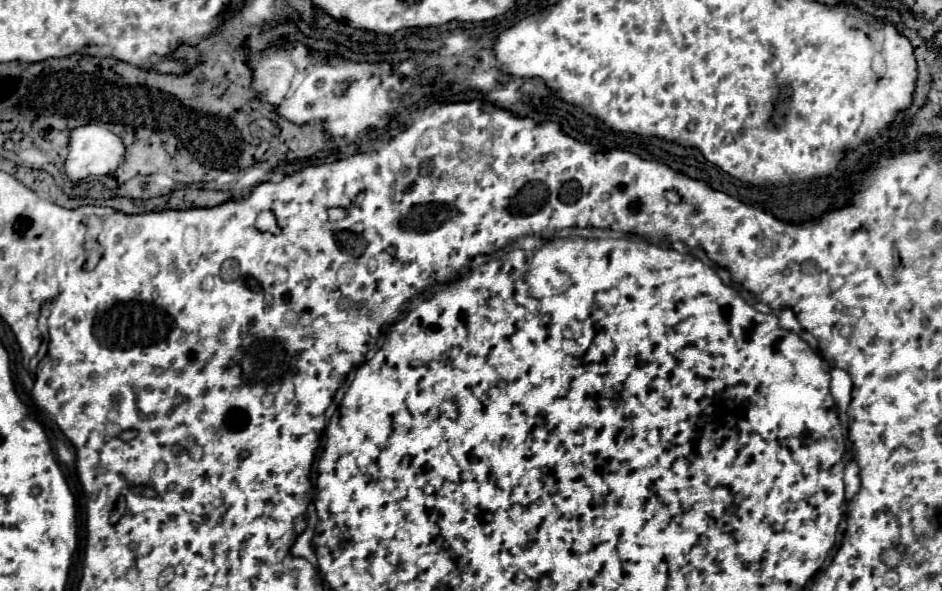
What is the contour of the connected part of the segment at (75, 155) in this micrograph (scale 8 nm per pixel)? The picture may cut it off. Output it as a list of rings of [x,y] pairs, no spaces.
[[[91,121],[71,131],[67,175],[71,181],[81,181],[87,175],[109,175],[123,161],[123,151],[125,147],[117,135]]]

